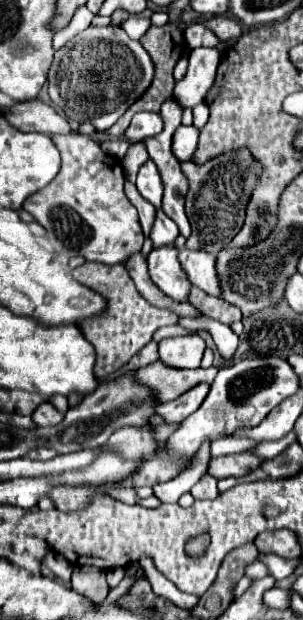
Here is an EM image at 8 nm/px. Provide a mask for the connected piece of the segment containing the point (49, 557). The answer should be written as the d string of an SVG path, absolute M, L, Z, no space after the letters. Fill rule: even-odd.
M50 550L50 552L46 554L46 558L44 558L42 564L46 564L46 566L54 572L56 578L60 578L60 580L64 580L64 582L70 582L72 564L70 564L64 556L60 556L60 554L56 554L54 550Z

